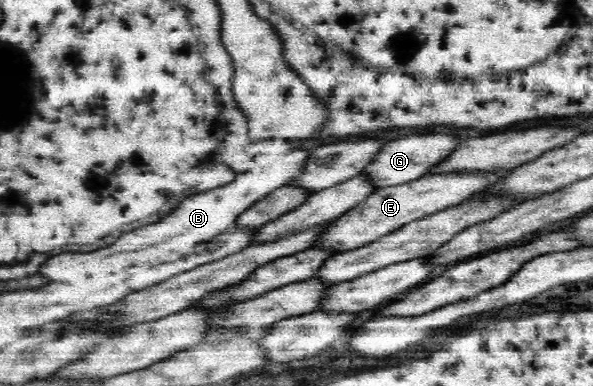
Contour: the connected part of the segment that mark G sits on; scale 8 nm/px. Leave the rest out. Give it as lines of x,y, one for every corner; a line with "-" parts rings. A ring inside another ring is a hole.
431,132
411,134
405,138
395,139
387,142
361,173
371,179
371,183
375,185
375,190
379,187
394,187
398,184
405,184
427,175
431,168
442,164
443,160
447,160
447,156
457,148
457,144
461,140
461,137
452,133
449,135
448,133

